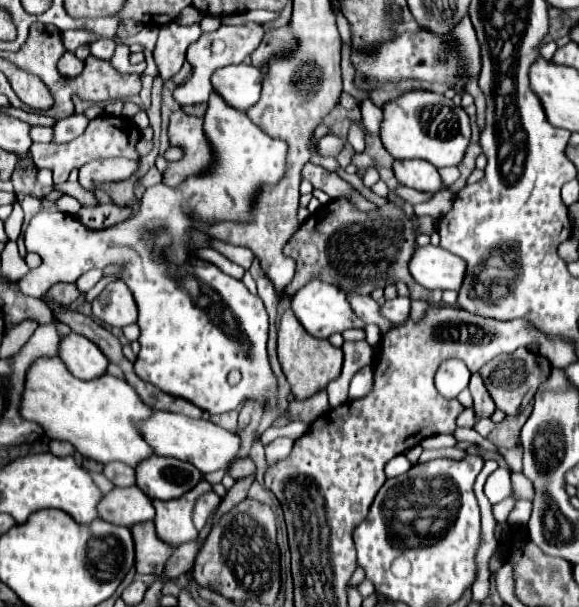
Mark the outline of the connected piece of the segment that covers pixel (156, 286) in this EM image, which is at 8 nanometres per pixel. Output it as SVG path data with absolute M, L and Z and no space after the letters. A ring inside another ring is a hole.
M217 91L209 97L209 109L205 113L205 135L215 151L215 165L211 167L211 173L197 175L187 179L183 187L149 187L145 195L141 197L141 211L131 221L119 223L115 227L103 229L103 231L91 231L85 225L77 221L77 217L69 217L63 213L51 213L51 211L39 211L29 221L23 237L27 251L35 251L41 255L43 263L37 269L31 269L19 283L17 289L27 297L43 297L51 285L55 283L75 283L83 273L87 273L93 267L105 269L109 263L121 265L123 269L123 281L131 289L139 319L137 325L141 329L139 343L141 351L135 361L135 373L147 381L159 387L163 393L169 393L173 397L187 399L195 403L199 409L207 411L209 415L219 415L233 411L245 401L257 401L263 411L275 411L277 417L285 417L287 409L281 411L277 401L277 377L271 371L269 357L267 357L267 331L269 331L269 317L265 311L263 301L259 301L257 295L249 293L247 287L229 275L225 275L221 269L213 269L211 263L197 259L191 255L191 251L185 247L187 231L191 229L189 213L215 223L223 219L231 221L249 221L251 203L265 183L277 183L283 177L285 171L285 155L287 155L287 143L279 139L271 139L259 127L247 119L247 115L235 107L231 107ZM239 369L241 381L237 385L227 383L227 375Z

